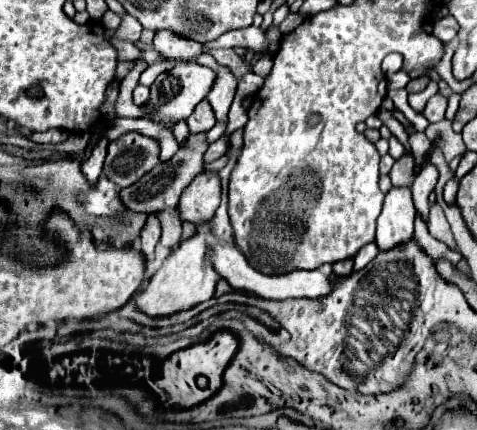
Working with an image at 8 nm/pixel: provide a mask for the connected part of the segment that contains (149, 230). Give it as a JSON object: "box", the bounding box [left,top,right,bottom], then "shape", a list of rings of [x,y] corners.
{"box":[142,215,160,261],"shape":[[[148,215],[146,225],[142,229],[142,253],[146,257],[146,261],[154,259],[154,247],[160,239],[160,221],[156,215]]]}

